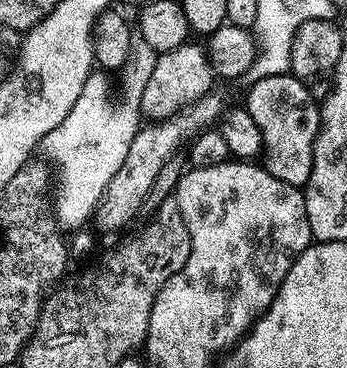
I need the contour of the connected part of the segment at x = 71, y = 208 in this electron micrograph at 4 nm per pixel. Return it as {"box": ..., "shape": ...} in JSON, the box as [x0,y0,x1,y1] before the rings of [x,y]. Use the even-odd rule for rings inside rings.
{"box":[43,42,158,233],"shape":[[[134,42],[133,54],[129,56],[120,76],[121,105],[117,108],[109,99],[104,79],[106,76],[94,73],[83,85],[83,93],[79,93],[79,101],[75,101],[71,113],[67,113],[62,123],[47,133],[43,151],[57,162],[56,170],[62,175],[64,194],[59,212],[61,225],[66,232],[73,233],[84,228],[85,222],[96,216],[105,190],[111,185],[115,173],[119,173],[119,165],[123,165],[123,157],[127,157],[127,149],[131,149],[131,141],[143,123],[141,98],[155,69],[157,57],[158,53],[151,49],[151,45]]]}

